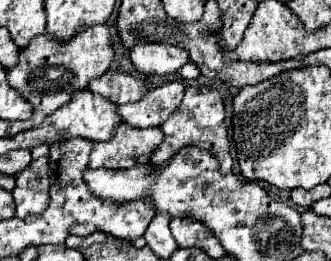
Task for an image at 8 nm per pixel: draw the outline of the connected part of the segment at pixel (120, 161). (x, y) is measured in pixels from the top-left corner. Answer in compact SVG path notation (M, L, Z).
M126 123L118 125L114 139L94 143L90 153L92 169L128 169L130 165L150 163L150 153L162 143L162 131L158 127L134 129Z

